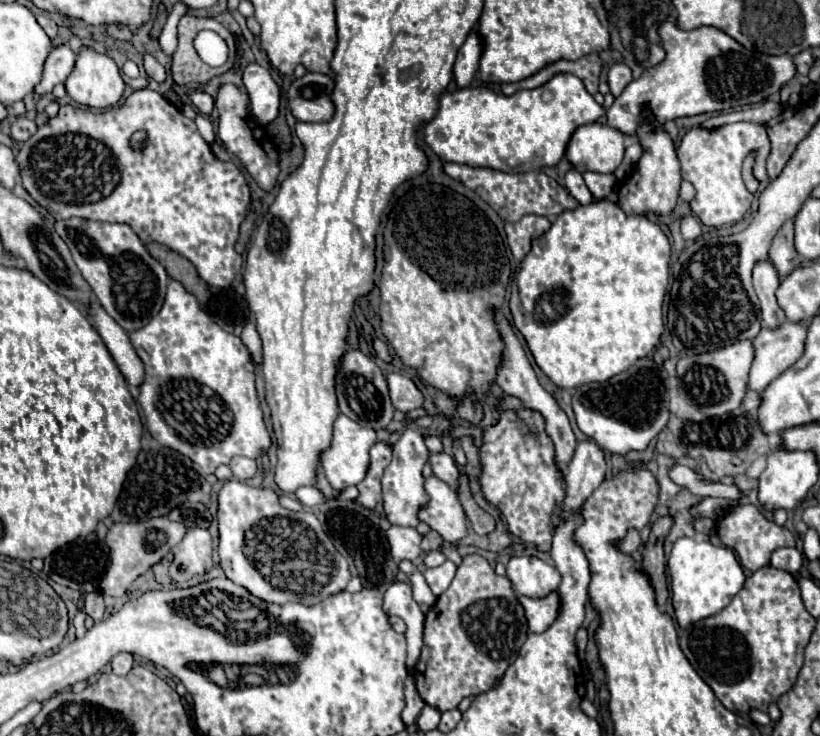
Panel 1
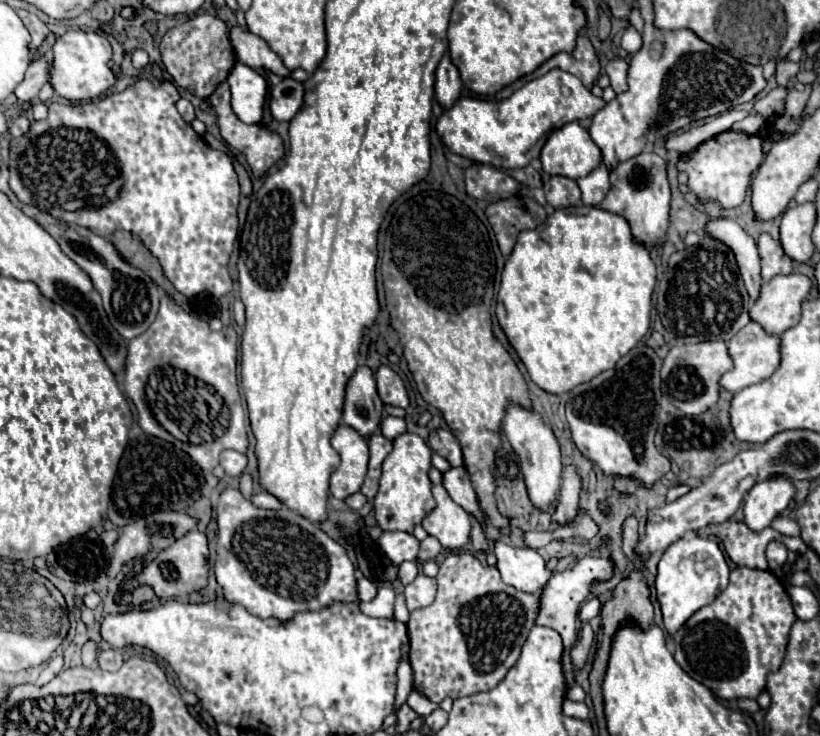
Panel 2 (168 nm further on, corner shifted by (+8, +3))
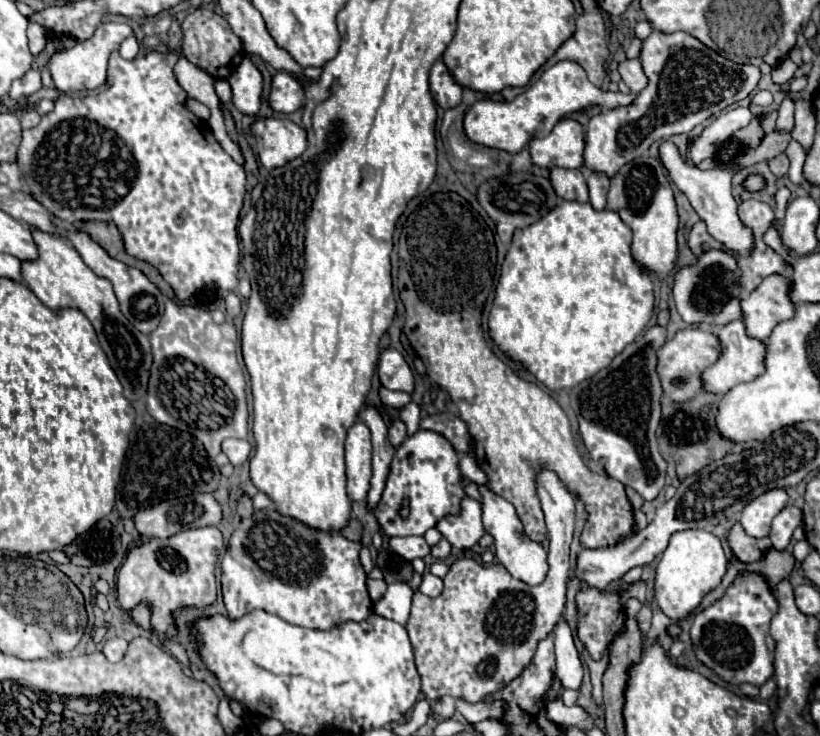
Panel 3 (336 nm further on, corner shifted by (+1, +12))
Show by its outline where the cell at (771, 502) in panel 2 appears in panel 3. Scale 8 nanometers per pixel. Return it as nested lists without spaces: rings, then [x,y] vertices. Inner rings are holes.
[[[771,489],[753,499],[741,513],[741,525],[751,537],[767,537],[773,517],[787,505],[789,495],[785,489]]]

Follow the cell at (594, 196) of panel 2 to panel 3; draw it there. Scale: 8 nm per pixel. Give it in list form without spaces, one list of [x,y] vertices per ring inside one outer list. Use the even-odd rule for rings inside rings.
[[[589,171],[585,175],[587,179],[587,185],[589,185],[589,201],[595,209],[605,209],[605,199],[607,199],[607,191],[609,191],[609,183],[611,179],[605,175],[605,173],[595,173],[595,171]]]

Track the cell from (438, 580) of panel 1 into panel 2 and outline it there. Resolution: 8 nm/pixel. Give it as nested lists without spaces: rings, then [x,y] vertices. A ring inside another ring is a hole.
[[[418,574],[416,580],[404,588],[404,596],[406,596],[408,610],[430,606],[436,596],[436,580],[424,574]]]

